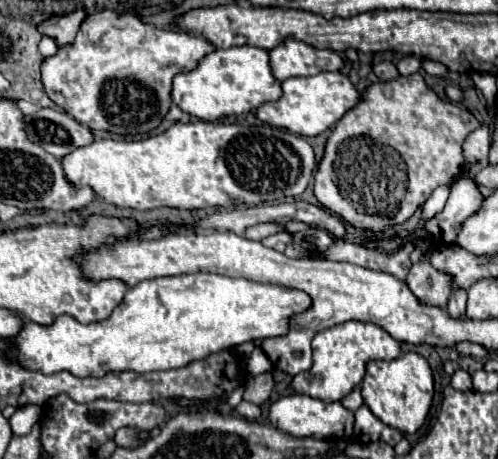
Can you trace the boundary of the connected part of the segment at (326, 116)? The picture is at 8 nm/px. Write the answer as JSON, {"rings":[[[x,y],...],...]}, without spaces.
{"rings":[[[324,71],[312,77],[290,77],[282,81],[282,97],[272,103],[262,103],[260,107],[254,109],[256,119],[274,125],[274,127],[284,127],[292,133],[304,135],[304,137],[314,137],[330,129],[354,103],[358,103],[360,95],[350,83],[350,79],[336,71]]]}

